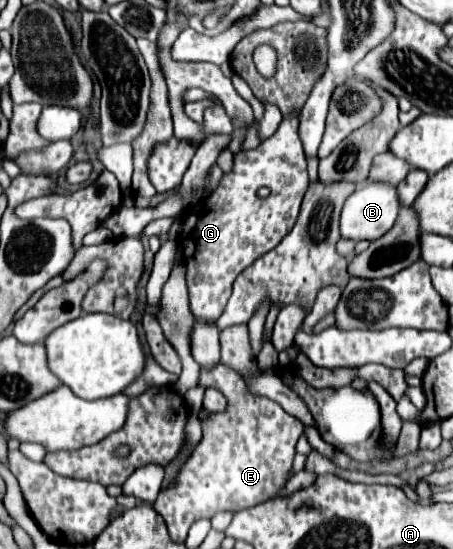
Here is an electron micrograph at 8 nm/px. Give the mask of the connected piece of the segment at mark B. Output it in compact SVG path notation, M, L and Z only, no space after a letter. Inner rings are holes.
M367 183L363 187L359 187L355 191L355 195L351 195L343 207L341 213L341 237L343 239L353 239L353 241L361 241L361 239L379 239L381 235L385 235L399 213L399 197L397 197L397 189L387 185L387 183Z

